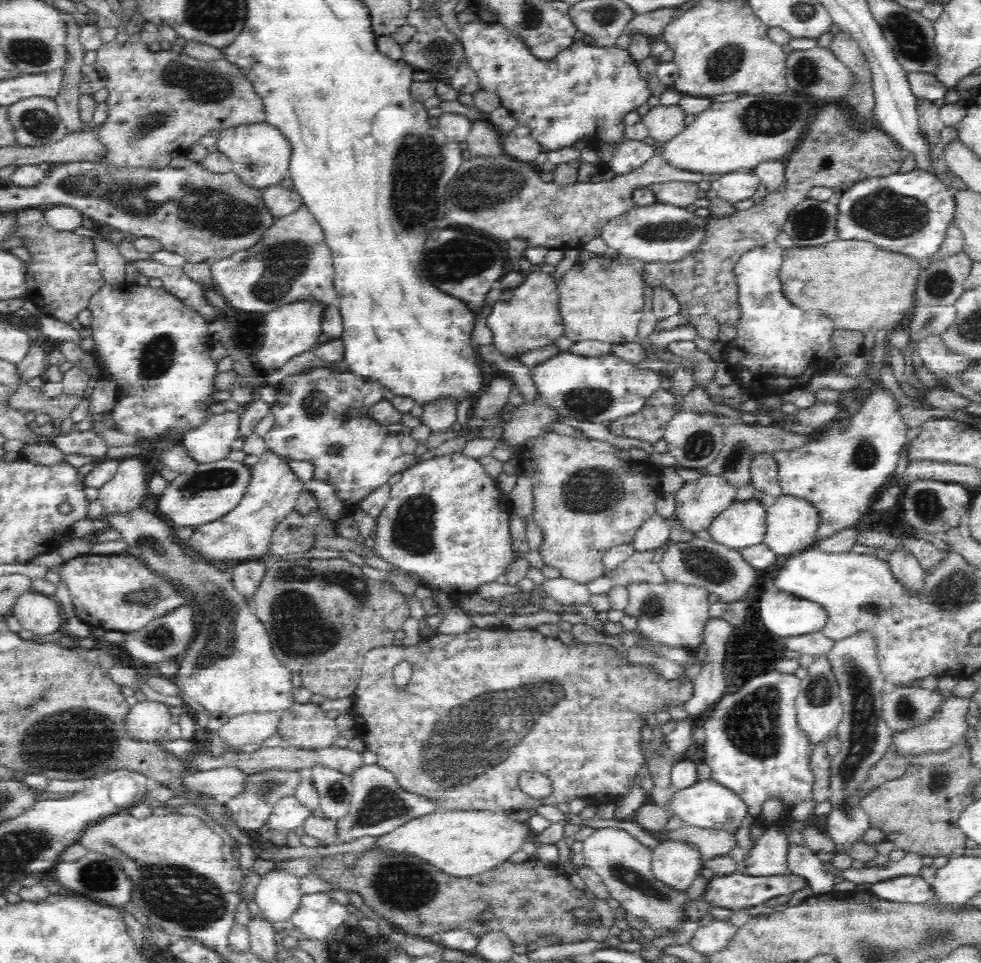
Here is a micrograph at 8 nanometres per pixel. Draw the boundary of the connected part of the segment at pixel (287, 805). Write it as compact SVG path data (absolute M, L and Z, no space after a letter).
M292 794L292 796L284 796L274 804L265 824L269 830L286 835L288 832L301 831L305 820L310 815L309 810Z

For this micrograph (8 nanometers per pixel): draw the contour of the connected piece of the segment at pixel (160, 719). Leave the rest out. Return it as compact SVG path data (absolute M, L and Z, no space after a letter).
M146 699L142 702L137 702L136 705L129 708L128 714L125 718L125 731L131 738L136 738L138 741L146 743L158 743L166 738L166 731L172 724L171 713L168 705L156 701Z

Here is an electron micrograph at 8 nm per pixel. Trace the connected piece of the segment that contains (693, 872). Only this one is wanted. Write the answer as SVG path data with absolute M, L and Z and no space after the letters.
M662 840L653 850L652 874L674 890L685 892L702 870L704 860L697 846L681 840Z

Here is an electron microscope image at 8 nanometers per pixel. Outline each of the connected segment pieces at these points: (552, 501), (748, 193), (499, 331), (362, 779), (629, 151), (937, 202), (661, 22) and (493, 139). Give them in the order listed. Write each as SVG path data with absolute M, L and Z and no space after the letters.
M550 431L527 440L518 453L520 469L532 482L532 520L544 534L539 548L542 562L544 566L557 568L562 578L588 584L600 577L603 574L602 556L614 546L632 543L640 526L656 512L656 500L662 493L659 473L648 460L626 462L618 458L619 449L586 435L579 438Z
M740 170L722 175L711 182L712 190L716 190L718 198L734 205L740 200L748 200L756 192L759 178L755 173Z
M538 267L531 268L524 275L522 284L512 289L512 297L508 301L496 301L487 316L494 348L508 357L520 357L538 348L556 345L556 340L564 335L559 313L558 282L552 274Z
M378 764L360 766L348 775L352 777L353 786L351 805L347 815L335 823L337 839L340 842L352 842L362 836L381 837L406 824L410 819L441 810L432 799L402 789L396 782L396 777Z
M476 20L462 25L461 32L460 43L464 48L465 58L469 67L477 74L480 88L498 95L500 106L504 106L516 117L518 126L526 125L530 129L528 136L540 143L544 151L571 147L582 138L587 138L593 144L609 144L614 147L614 152L612 160L606 166L616 175L634 172L656 154L655 147L644 141L623 138L624 116L638 111L651 96L646 80L640 77L638 64L630 57L628 50L616 46L602 49L594 44L579 42L558 54L552 61L542 61L530 53L522 39L497 22L484 23Z
M918 167L854 183L836 197L838 238L870 241L884 250L910 256L916 262L930 259L944 242L955 215L955 197L948 190L938 176Z
M664 8L647 14L634 16L625 30L632 34L646 34L651 39L659 39L668 24L672 24L682 12L677 8Z
M487 120L474 123L465 141L472 157L497 157L504 154L498 130Z

